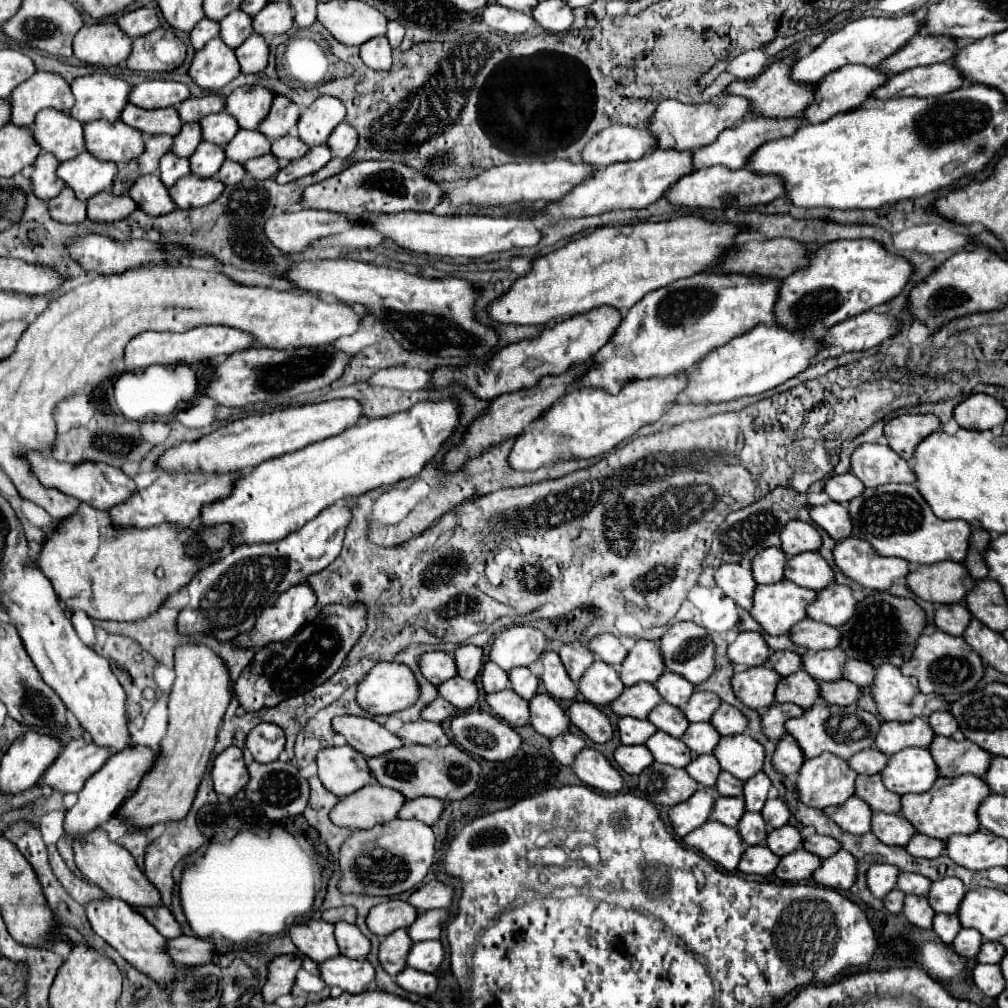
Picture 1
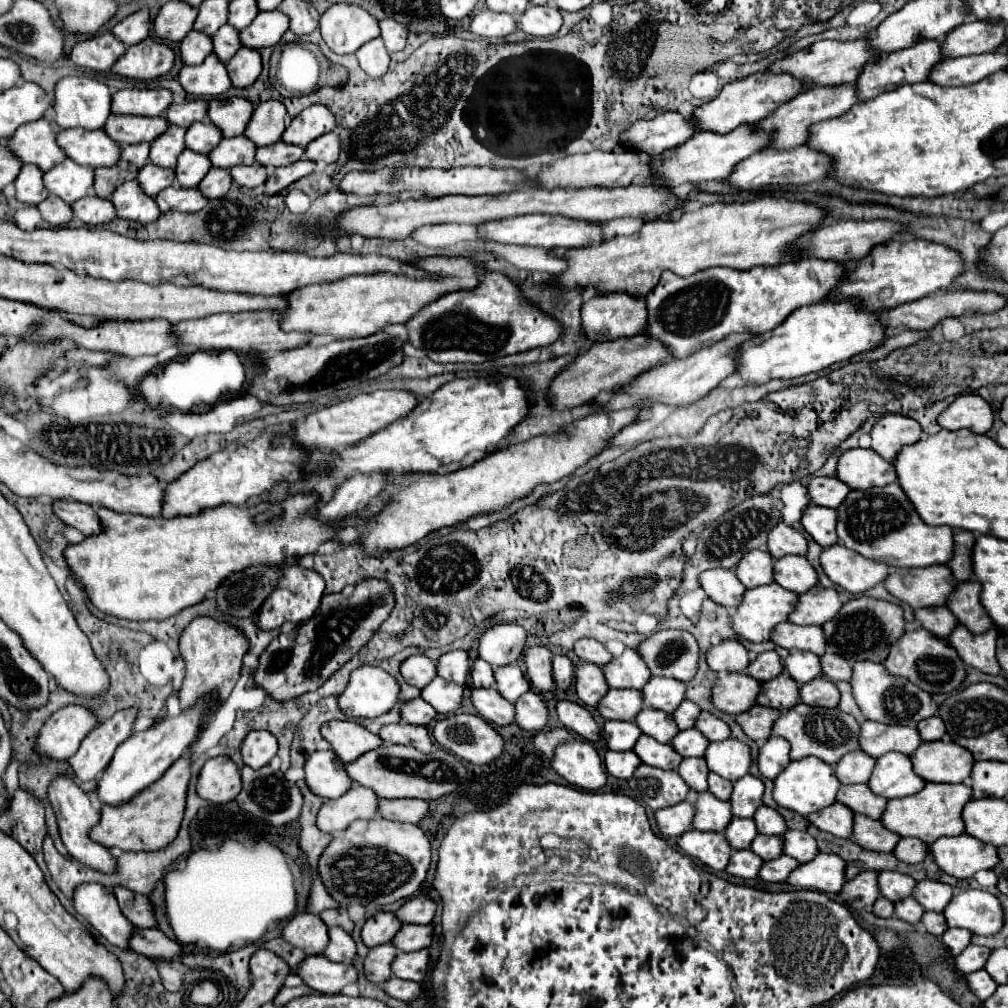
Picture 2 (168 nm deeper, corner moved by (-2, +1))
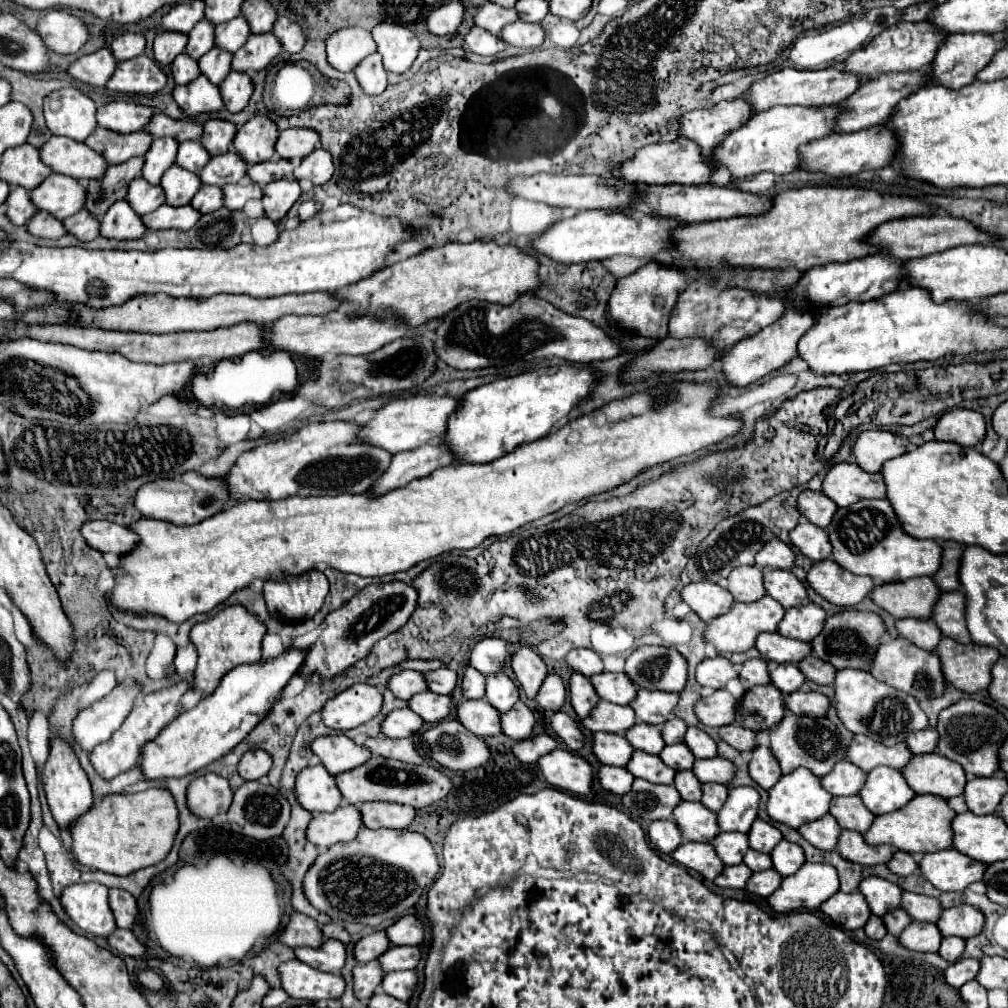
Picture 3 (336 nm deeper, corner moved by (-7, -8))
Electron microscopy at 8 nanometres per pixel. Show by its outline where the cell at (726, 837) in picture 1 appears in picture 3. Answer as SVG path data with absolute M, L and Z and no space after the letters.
M683 842L675 852L673 858L683 864L685 868L691 868L699 872L707 880L715 880L725 864L721 858L717 858L717 852L713 850L713 844L701 844L701 842Z

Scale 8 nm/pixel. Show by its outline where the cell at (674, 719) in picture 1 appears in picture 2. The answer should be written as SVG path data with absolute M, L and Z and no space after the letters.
M644 707L638 713L638 723L636 723L644 735L660 741L660 743L670 743L672 737L678 733L676 723L672 721L672 715Z

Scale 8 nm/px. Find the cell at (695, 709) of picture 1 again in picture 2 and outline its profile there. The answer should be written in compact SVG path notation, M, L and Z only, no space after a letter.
M682 701L680 705L678 705L678 709L672 713L672 717L674 717L674 721L676 721L676 725L678 725L678 729L680 731L684 731L684 729L692 729L694 727L694 723L696 723L696 717L700 715L700 709L698 709L698 705L696 703L692 703L692 701Z

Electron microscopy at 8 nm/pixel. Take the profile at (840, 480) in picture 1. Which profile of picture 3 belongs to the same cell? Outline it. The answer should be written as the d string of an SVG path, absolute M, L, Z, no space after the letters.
M803 490L799 494L797 508L809 522L813 522L813 524L817 524L821 528L827 528L833 514L835 514L835 510L837 510L837 504L831 502L831 498L827 498L823 492Z

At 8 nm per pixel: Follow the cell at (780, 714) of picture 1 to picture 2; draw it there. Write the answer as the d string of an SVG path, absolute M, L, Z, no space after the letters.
M754 705L752 709L740 713L736 717L736 723L742 727L746 737L752 741L766 741L766 737L772 733L772 725L778 719L780 711L770 709L770 707L760 707Z

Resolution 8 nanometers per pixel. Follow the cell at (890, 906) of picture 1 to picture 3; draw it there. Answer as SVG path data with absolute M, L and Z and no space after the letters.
M871 916L869 922L865 924L865 932L869 938L873 940L881 940L885 934L887 934L887 928L883 924L883 918L881 916Z

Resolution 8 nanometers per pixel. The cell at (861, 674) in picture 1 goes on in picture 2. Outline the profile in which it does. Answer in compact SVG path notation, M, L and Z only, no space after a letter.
M824 653L820 657L820 665L822 665L822 675L830 681L850 681L850 677L852 677L850 663L844 661L844 657L840 657L840 655Z

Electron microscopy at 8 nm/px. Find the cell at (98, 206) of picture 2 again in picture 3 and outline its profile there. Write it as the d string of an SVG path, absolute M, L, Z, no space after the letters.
M85 208L79 210L77 214L65 218L63 224L65 224L65 228L67 228L73 236L77 236L77 238L83 240L83 242L95 240L95 238L99 236L99 228L101 228L101 222L99 222L93 214L89 214L89 210L85 210Z

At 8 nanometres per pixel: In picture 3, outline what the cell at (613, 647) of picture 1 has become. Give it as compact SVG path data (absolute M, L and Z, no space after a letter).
M577 648L577 650L571 650L565 658L565 662L575 670L575 672L581 672L585 674L587 678L591 678L593 674L601 674L605 668L603 668L603 660L599 658L597 652L593 652L591 648Z

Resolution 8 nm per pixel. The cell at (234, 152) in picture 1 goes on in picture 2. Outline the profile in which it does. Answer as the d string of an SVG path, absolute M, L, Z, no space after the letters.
M240 135L232 139L222 139L220 145L208 153L208 159L212 167L230 169L234 165L252 165L254 153L256 153L256 145L244 135Z

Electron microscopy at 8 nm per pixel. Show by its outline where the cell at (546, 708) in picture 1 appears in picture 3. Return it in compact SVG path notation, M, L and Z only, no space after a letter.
M517 702L513 710L501 716L501 726L503 726L503 732L513 740L527 740L533 734L535 716L531 708L527 708L523 702Z

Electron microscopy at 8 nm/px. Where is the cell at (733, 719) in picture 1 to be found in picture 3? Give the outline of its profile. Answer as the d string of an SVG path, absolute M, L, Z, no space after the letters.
M689 728L685 734L685 744L697 758L713 758L717 756L717 742L703 732L701 728Z

